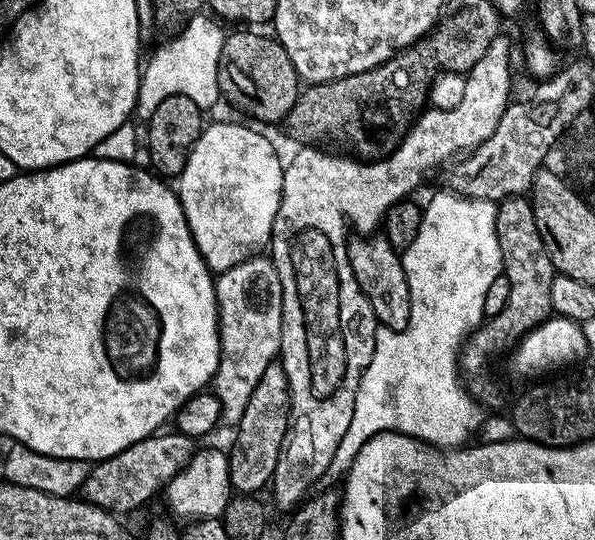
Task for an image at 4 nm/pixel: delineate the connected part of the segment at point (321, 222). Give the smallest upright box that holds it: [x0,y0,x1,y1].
[269,35,511,510]

